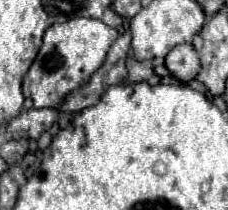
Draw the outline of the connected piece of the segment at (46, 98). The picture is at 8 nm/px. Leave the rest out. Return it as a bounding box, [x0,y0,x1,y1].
[26,17,118,107]

